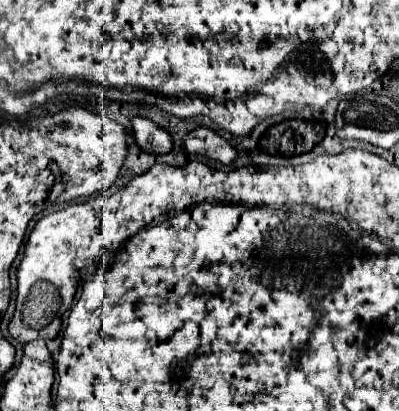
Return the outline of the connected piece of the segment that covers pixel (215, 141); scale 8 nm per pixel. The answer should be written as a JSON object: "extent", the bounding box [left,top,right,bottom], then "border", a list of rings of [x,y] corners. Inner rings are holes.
{"extent":[184,126,238,164],"border":[[[206,126],[192,130],[184,138],[184,150],[186,154],[202,154],[222,164],[232,164],[238,156],[238,150],[226,138],[222,138],[216,130]]]}

